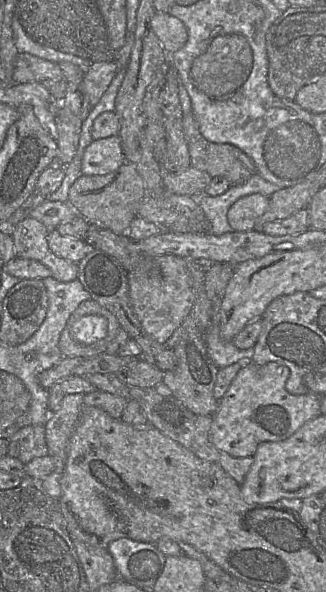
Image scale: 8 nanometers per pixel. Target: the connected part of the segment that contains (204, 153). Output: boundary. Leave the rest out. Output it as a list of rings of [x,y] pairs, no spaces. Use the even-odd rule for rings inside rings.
[[[193,113],[182,117],[182,128],[188,144],[191,166],[207,172],[212,178],[224,177],[231,185],[243,184],[252,175],[252,172],[236,157],[237,147],[227,143],[209,142],[203,137]]]

